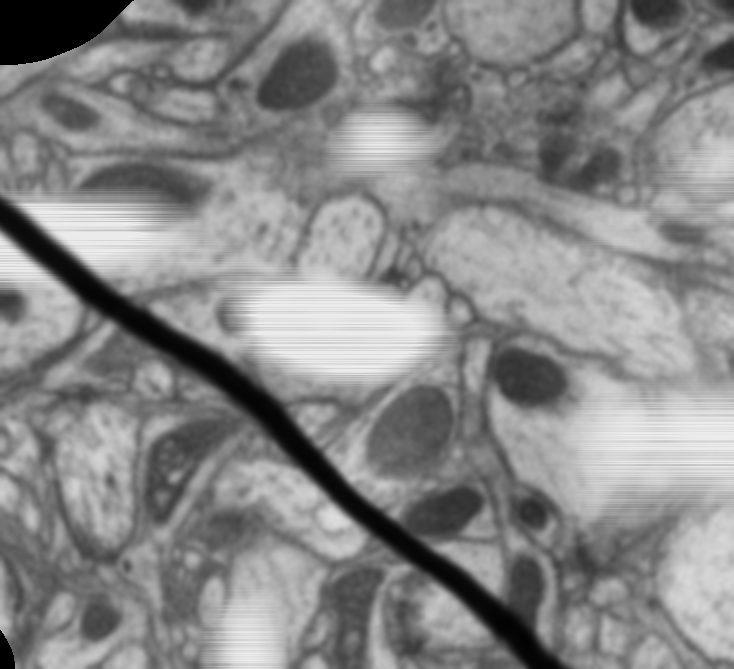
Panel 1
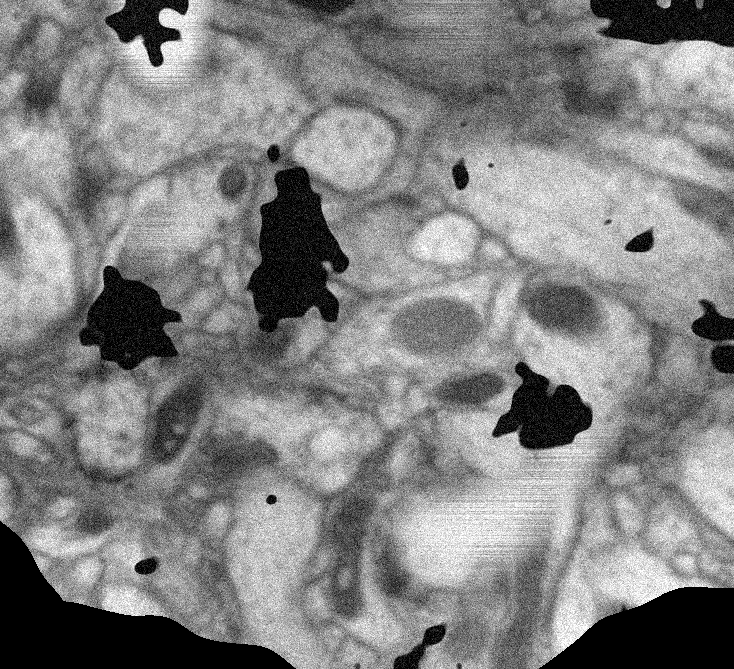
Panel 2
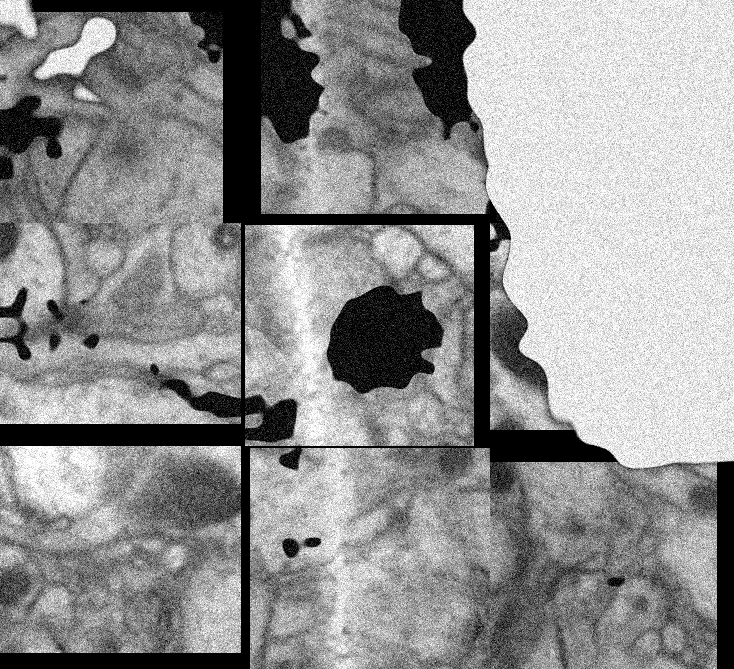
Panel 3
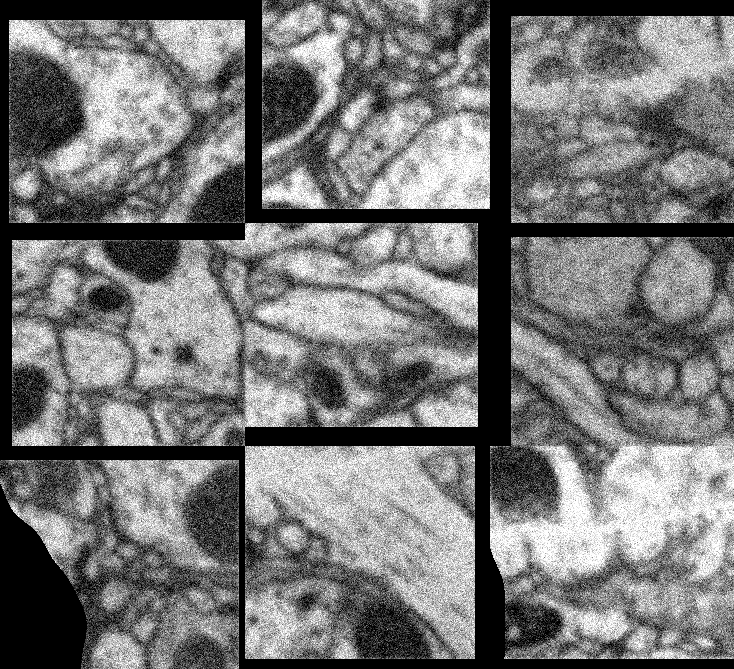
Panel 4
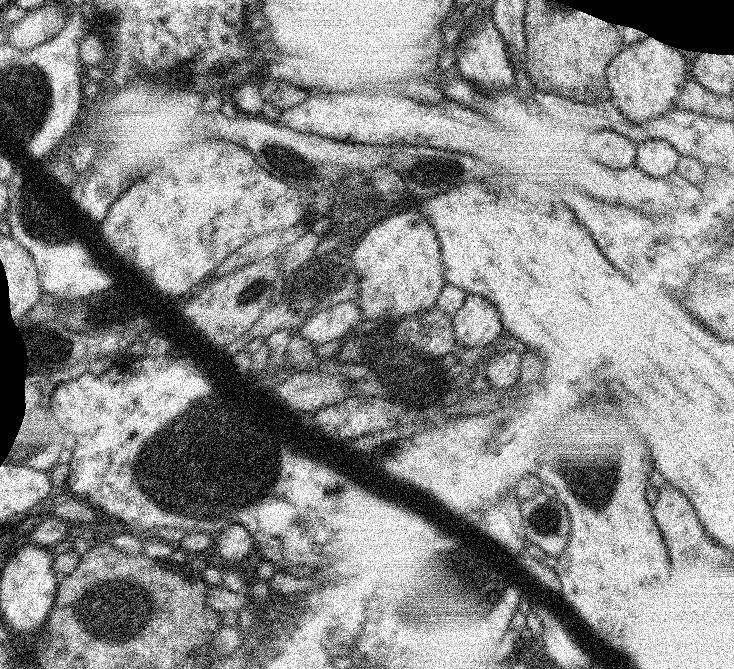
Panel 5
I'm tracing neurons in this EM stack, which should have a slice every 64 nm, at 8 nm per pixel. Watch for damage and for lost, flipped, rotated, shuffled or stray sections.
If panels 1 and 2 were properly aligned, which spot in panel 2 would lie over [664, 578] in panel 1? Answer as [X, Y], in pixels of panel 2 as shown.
[674, 469]

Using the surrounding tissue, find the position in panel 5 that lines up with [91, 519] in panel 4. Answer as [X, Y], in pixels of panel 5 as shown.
[41, 475]

